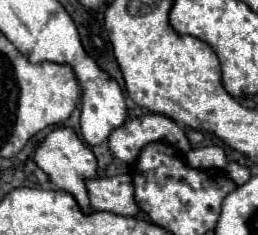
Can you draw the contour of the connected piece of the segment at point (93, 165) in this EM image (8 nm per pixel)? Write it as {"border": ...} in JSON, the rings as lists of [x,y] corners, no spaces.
{"border":[[[61,127],[55,129],[47,135],[47,139],[39,145],[39,149],[35,151],[35,163],[47,173],[49,181],[57,187],[63,189],[67,193],[71,193],[75,197],[75,201],[79,203],[83,213],[91,213],[91,205],[89,205],[89,195],[87,195],[87,187],[85,183],[93,177],[97,177],[97,159],[93,155],[93,151],[75,135],[73,129]]]}

